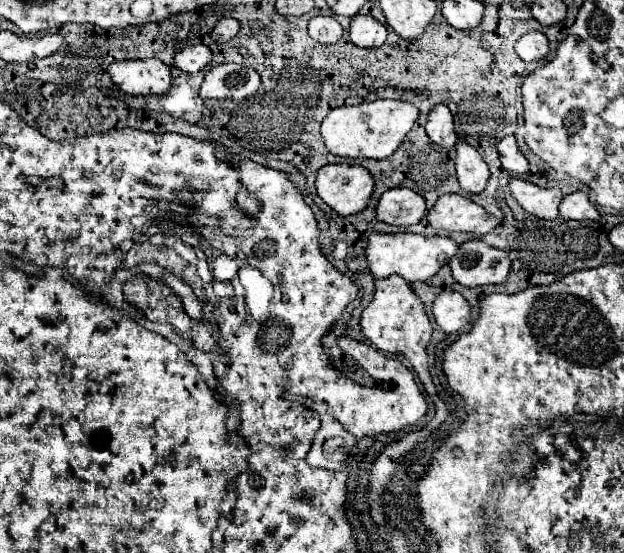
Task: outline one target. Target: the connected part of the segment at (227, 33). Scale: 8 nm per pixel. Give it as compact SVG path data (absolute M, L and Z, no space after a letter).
M221 18L217 26L211 30L211 38L215 42L227 42L239 32L239 22L235 18Z

